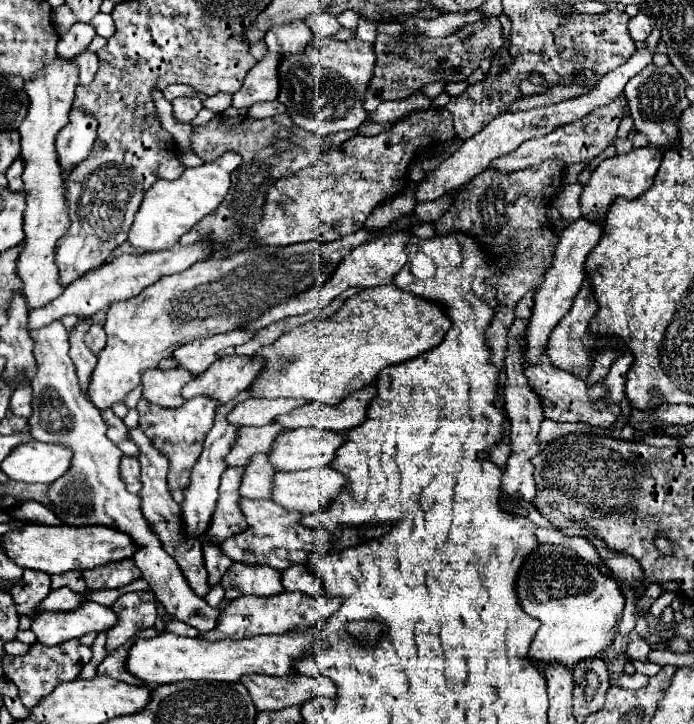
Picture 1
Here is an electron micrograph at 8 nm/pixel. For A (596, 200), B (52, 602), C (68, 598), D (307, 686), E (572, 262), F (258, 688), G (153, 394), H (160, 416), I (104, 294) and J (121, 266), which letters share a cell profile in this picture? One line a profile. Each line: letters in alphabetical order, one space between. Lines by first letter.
A
B C
D F
E
G
H
I J

